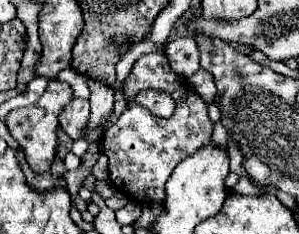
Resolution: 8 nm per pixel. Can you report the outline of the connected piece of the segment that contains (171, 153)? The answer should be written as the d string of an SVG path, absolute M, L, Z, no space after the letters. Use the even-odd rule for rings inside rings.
M155 50L151 54L143 54L129 74L129 78L123 84L123 92L129 98L127 108L121 112L121 116L105 130L101 138L101 148L105 156L109 158L109 178L113 186L121 186L121 192L125 192L129 198L141 202L141 200L163 200L165 198L165 182L169 180L173 168L177 162L185 160L187 156L195 154L203 146L211 142L213 124L207 116L207 106L189 90L189 82L179 78L169 62L163 50ZM145 88L165 90L177 104L175 116L171 118L157 118L147 108L137 106L133 96Z

